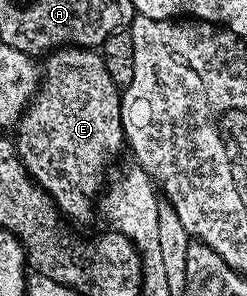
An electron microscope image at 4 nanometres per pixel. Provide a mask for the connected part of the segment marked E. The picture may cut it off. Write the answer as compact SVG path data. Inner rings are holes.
M60 47L45 56L40 71L38 93L30 101L16 124L16 146L20 161L39 187L43 187L58 206L59 212L74 223L86 223L96 215L96 200L107 186L106 170L124 151L122 133L122 91L112 81L101 54L89 47Z

